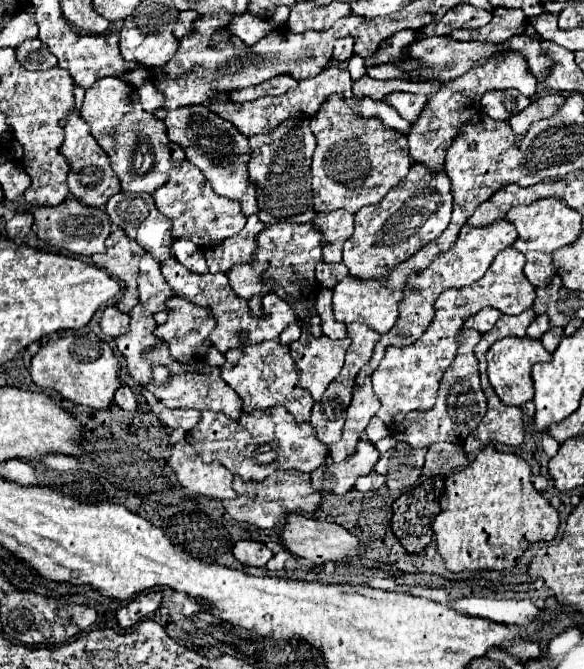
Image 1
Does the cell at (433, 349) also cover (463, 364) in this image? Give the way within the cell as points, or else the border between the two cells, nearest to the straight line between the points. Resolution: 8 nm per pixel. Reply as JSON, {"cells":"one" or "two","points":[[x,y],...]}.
{"cells":"two","points":[[438,396],[440,381],[443,379],[443,374],[447,371],[447,368],[451,367],[452,361],[458,352],[457,338],[463,329]]}

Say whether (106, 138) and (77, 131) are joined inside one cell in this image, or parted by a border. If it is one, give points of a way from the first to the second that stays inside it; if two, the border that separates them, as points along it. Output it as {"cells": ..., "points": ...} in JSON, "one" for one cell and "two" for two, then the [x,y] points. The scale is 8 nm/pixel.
{"cells":"two","points":[[81,116],[87,122],[91,136],[95,138],[96,143],[107,154],[111,168],[119,177],[122,191]]}

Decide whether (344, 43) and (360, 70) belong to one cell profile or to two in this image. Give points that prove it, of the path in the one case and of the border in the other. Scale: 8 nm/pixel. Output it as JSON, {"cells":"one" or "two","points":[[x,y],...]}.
{"cells":"two","points":[[345,66],[346,63],[356,53]]}

